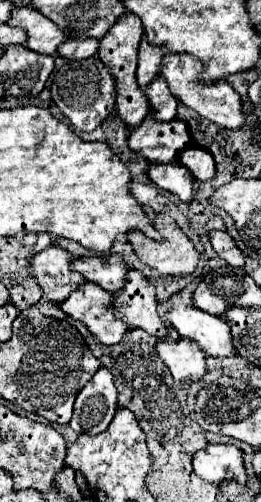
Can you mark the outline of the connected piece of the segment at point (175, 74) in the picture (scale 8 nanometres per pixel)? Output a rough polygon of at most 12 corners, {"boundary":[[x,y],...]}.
{"boundary":[[189,54],[161,64],[171,92],[203,118],[239,130],[241,96],[227,80],[205,84]]}

